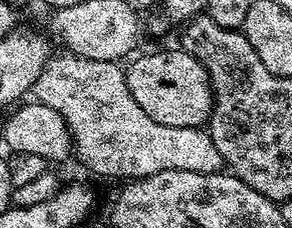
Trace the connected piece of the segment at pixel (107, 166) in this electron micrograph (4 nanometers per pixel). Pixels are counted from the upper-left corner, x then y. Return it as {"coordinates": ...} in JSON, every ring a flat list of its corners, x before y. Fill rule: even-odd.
{"coordinates":[[64,56,68,58,49,57,42,76,38,76,32,85,31,93,35,101,49,106,60,113,72,134,74,154,80,157,80,162,88,170,101,174,104,178,124,178,135,180,149,178,158,172,178,170,176,158,176,142,171,142,170,136,175,136,178,128,170,128,170,124,158,124,150,120,142,108,138,108,138,100,130,96,130,88,126,70,120,62,102,62,89,58],[126,120,126,124,122,124],[122,126,126,126,126,136,122,144],[132,126,132,144,128,130],[151,138,160,138,160,150,152,146,148,154,143,150]]}

